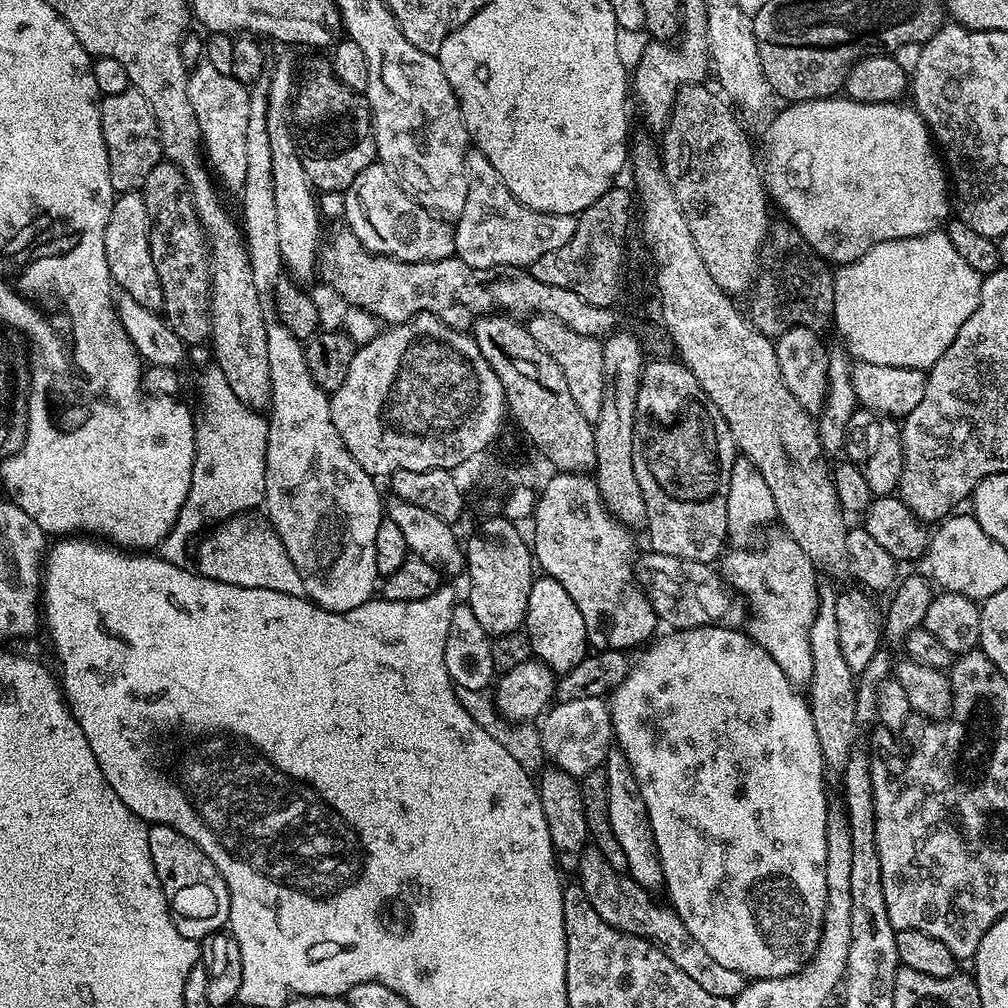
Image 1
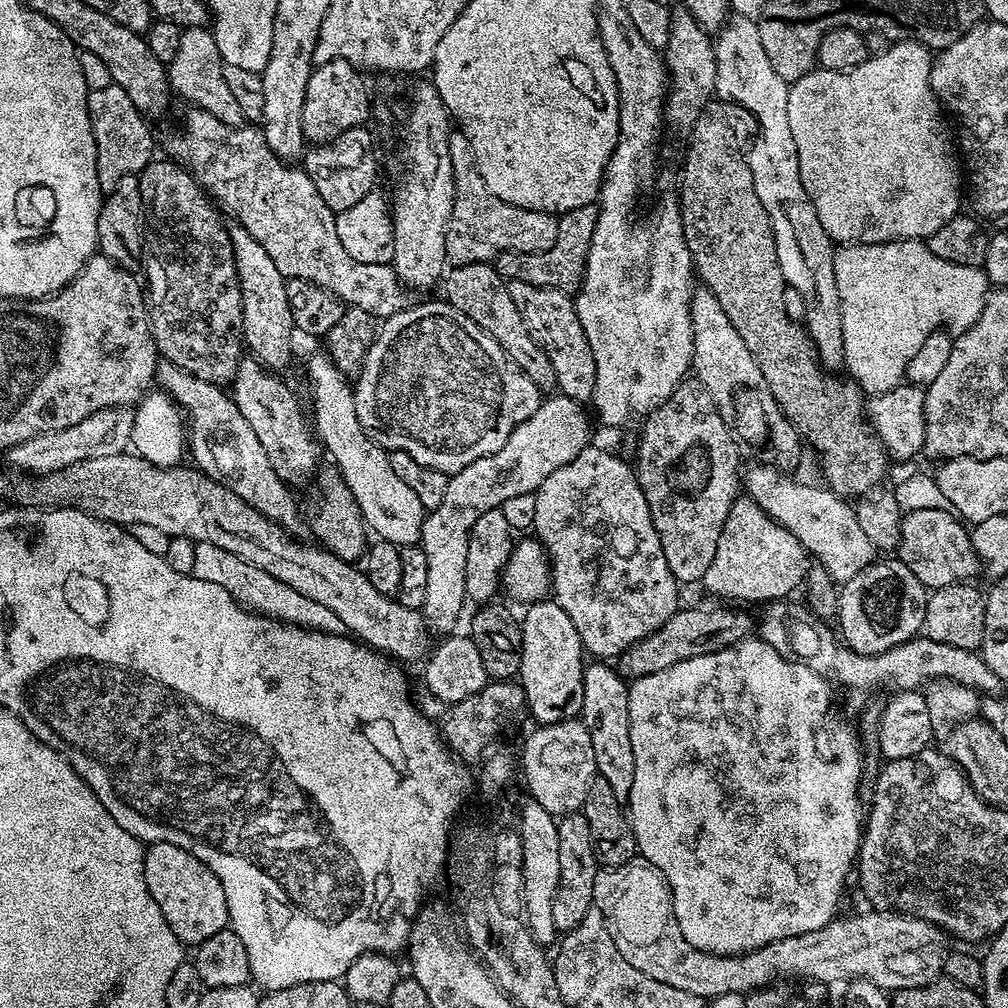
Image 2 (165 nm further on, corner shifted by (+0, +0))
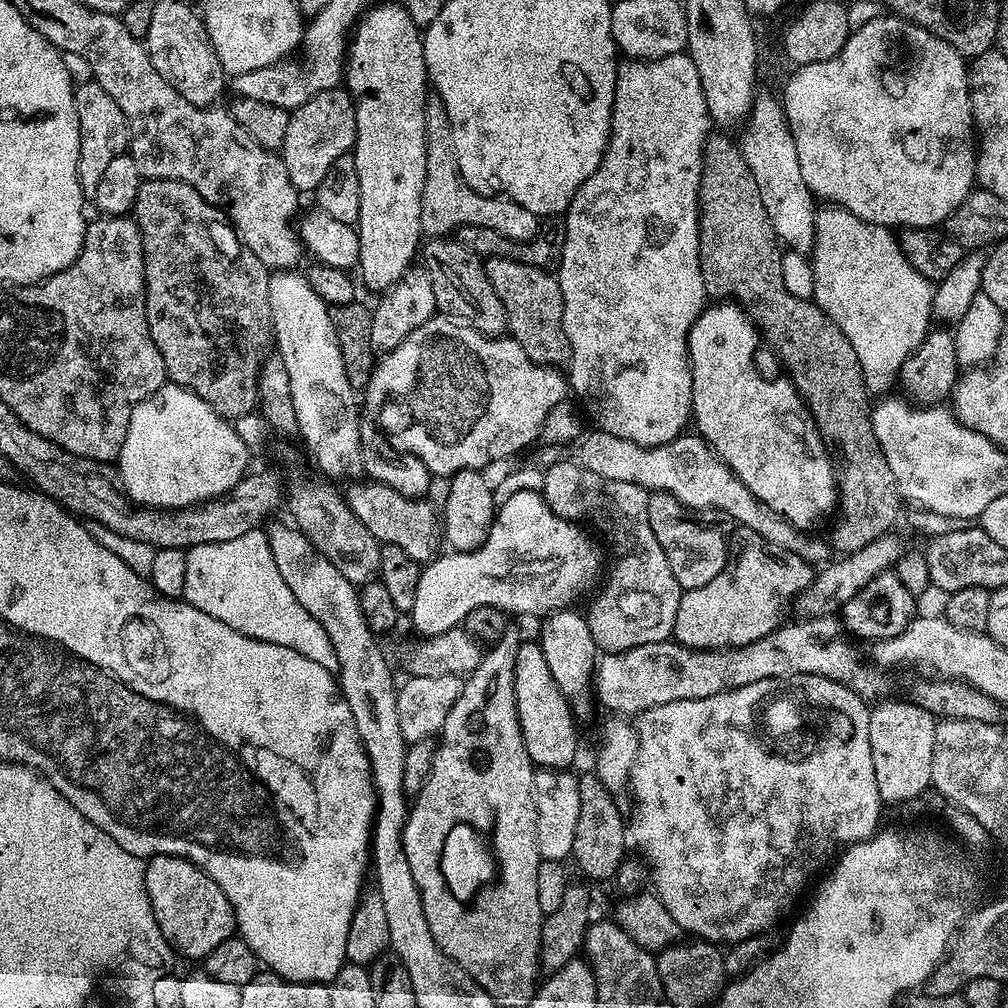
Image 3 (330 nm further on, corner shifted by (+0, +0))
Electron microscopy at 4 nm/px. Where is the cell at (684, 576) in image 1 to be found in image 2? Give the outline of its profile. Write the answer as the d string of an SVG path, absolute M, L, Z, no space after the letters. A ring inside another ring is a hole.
M782 599L773 600L763 605L764 613L761 614L760 620L758 616L759 639L764 640L770 646L774 646L774 650L778 650L778 654L782 654L788 660L796 660L800 664L807 664L816 672L830 678L837 676L846 687L853 688L856 692L872 692L875 688L892 688L888 690L910 692L923 689L925 685L933 680L947 679L964 684L968 688L974 688L981 694L996 694L1001 691L1002 685L998 674L994 674L994 670L990 670L990 666L985 662L979 651L962 650L958 646L946 646L942 642L934 642L927 638L913 638L894 646L890 650L886 650L882 654L867 656L849 648L838 635L837 629L833 625L831 628L828 625L831 623L827 619L817 616L811 608L803 603L800 603L801 605L788 603L792 602Z

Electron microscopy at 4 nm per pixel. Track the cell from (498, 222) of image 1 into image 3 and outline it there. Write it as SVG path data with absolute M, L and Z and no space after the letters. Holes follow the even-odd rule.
M429 95L426 106L426 186L422 196L422 222L420 231L428 238L444 238L466 225L486 226L511 240L533 240L541 231L541 217L535 216L526 206L503 195L483 196L476 192L460 173L456 151L452 145L452 127L442 98Z

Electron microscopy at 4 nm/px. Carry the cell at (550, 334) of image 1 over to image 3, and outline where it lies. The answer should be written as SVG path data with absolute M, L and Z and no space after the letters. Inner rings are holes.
M497 256L485 259L484 269L498 298L502 298L511 339L517 340L536 364L567 365L572 358L572 347L562 322L564 299L559 279L547 268L503 260Z

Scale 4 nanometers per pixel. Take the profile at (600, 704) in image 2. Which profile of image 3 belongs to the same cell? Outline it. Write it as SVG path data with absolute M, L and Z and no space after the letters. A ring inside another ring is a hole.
M561 610L558 612L549 612L547 615L543 617L544 625L540 628L540 637L538 637L538 643L540 649L542 650L542 654L546 654L546 664L550 666L550 674L554 674L554 682L558 682L558 686L562 690L562 694L567 696L569 701L574 705L574 712L577 717L583 718L584 715L588 712L588 696L590 700L590 693L594 688L594 673L598 667L598 649L596 643L594 642L594 638L590 634L590 626L588 625L588 617L587 615L581 614L580 616L576 613L576 610Z

